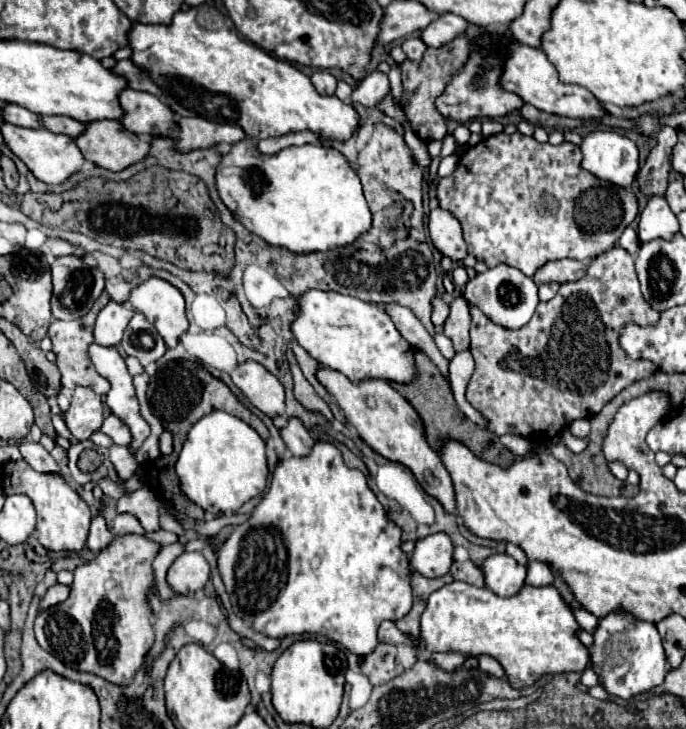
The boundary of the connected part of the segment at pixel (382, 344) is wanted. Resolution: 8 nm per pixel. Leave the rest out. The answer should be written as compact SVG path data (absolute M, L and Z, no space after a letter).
M311 289L301 297L299 307L301 315L293 321L293 335L323 367L347 375L353 383L367 379L413 383L417 377L417 365L413 359L415 347L401 339L401 333L393 327L393 319L389 319L377 303L365 303L337 291Z

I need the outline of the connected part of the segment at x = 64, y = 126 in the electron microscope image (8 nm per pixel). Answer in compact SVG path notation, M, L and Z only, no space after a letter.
M53 115L53 117L45 117L45 127L53 133L63 133L63 135L69 135L73 139L77 139L77 135L83 135L85 133L85 123L81 121L75 121L71 117L59 117L59 115Z

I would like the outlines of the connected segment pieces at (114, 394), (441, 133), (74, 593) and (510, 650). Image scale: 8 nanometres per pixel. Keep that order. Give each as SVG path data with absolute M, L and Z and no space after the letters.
M97 343L89 345L89 359L93 367L97 369L99 375L103 375L109 383L111 389L105 395L105 405L111 407L111 411L125 421L125 425L133 433L133 443L129 449L137 449L147 437L149 437L149 425L147 421L139 415L139 405L135 397L135 387L133 379L125 367L123 357L115 347L101 347Z
M459 35L457 39L453 39L451 43L443 45L441 49L427 49L423 59L413 63L411 59L405 59L401 63L403 69L403 95L401 95L401 105L413 125L413 129L417 129L415 133L425 139L425 141L433 141L433 139L443 139L447 135L447 123L445 117L435 109L435 99L443 93L447 81L465 65L469 57L469 41Z
M123 535L113 539L105 551L99 551L93 561L77 565L67 603L43 609L35 619L39 645L75 669L91 671L117 685L127 685L155 639L147 591L153 587L151 561L157 551L159 545L143 535Z
M449 583L435 591L425 607L425 613L421 615L421 637L413 639L399 629L395 629L393 621L385 621L379 627L379 641L385 643L409 643L417 649L427 651L463 651L469 655L481 655L487 653L495 657L503 667L505 675L509 677L513 687L525 687L531 685L535 679L539 679L545 673L565 673L565 671L583 671L589 663L589 649L581 645L579 641L579 623L571 611L571 607L565 603L561 593L555 589L555 585L549 587L531 587L525 585L515 597L499 597L489 589L479 589L469 583Z

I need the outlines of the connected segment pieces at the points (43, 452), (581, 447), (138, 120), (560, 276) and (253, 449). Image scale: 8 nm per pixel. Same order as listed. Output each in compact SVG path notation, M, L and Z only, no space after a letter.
M21 439L19 441L19 451L23 455L23 459L35 469L35 471L43 471L43 473L61 473L59 465L55 463L55 459L51 457L51 453L41 445L35 443L31 439Z
M563 433L563 443L565 443L573 453L581 453L581 451L585 451L585 447L587 447L587 439L577 439L577 437L571 437L569 433Z
M125 89L119 97L121 107L125 111L121 123L127 131L135 135L165 135L177 131L177 119L175 113L169 111L169 105L165 105L159 97L143 91Z
M575 259L549 261L549 263L545 263L545 265L533 275L533 281L535 281L537 285L551 283L551 281L557 281L557 283L577 281L577 279L581 279L581 277L585 275L587 265L589 265L589 263L581 263L581 261L575 261Z
M211 411L191 429L175 463L181 491L203 511L237 511L243 503L263 493L267 485L265 441L245 421L225 411Z

